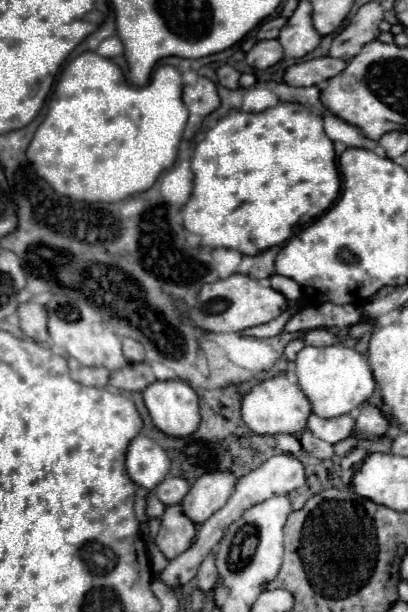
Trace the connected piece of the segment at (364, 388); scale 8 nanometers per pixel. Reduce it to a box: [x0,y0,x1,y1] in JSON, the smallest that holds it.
[296,344,374,418]

